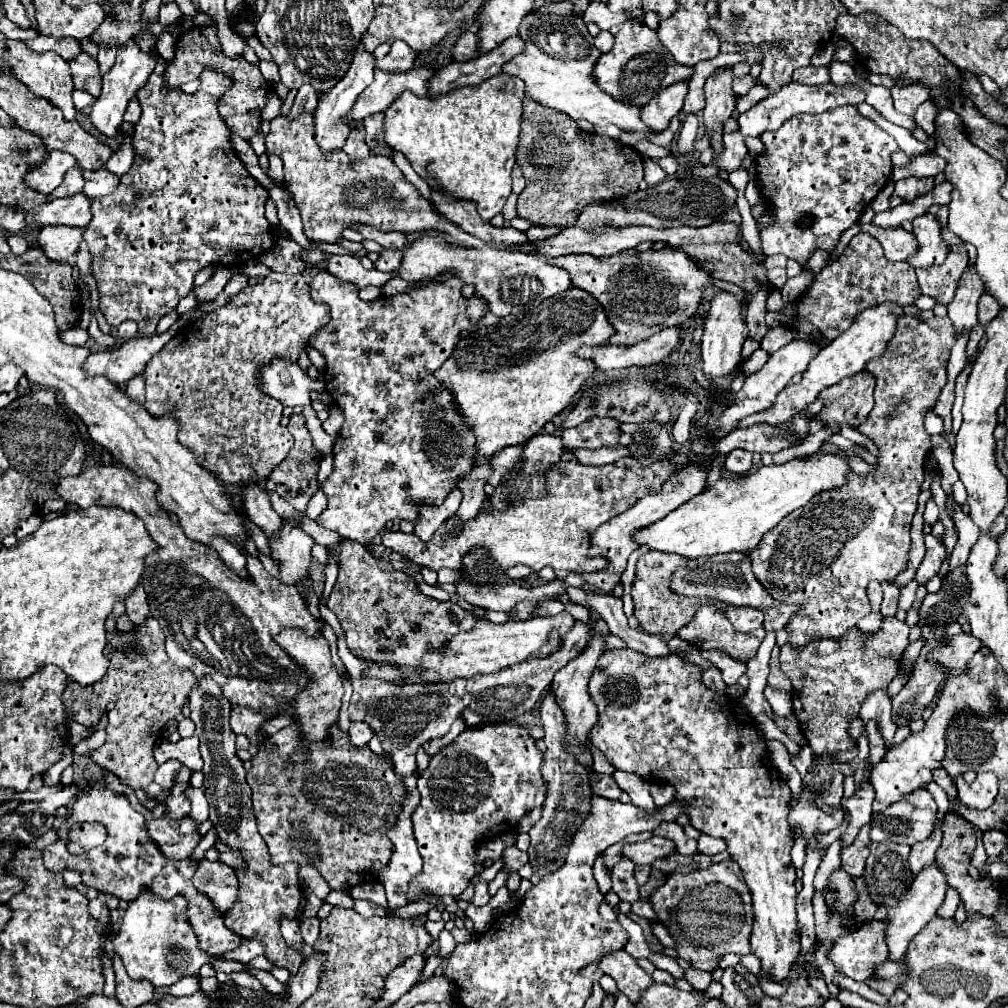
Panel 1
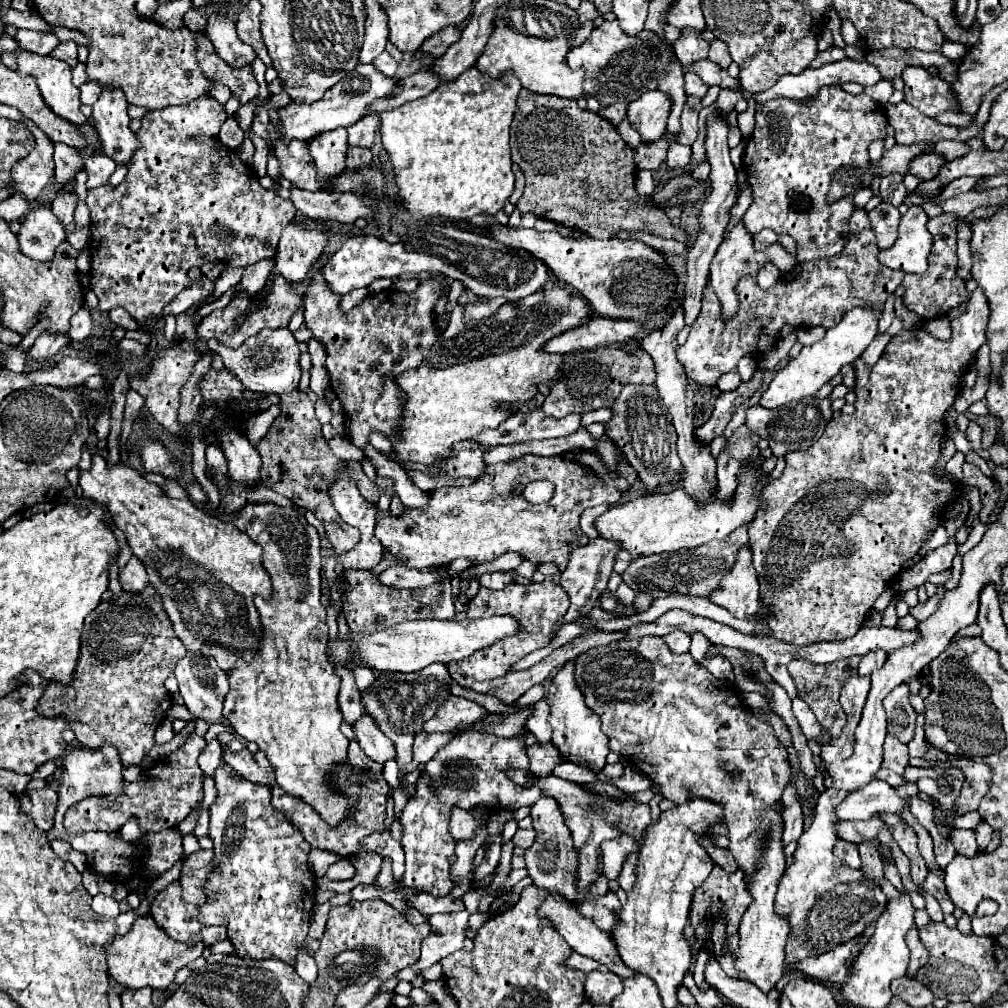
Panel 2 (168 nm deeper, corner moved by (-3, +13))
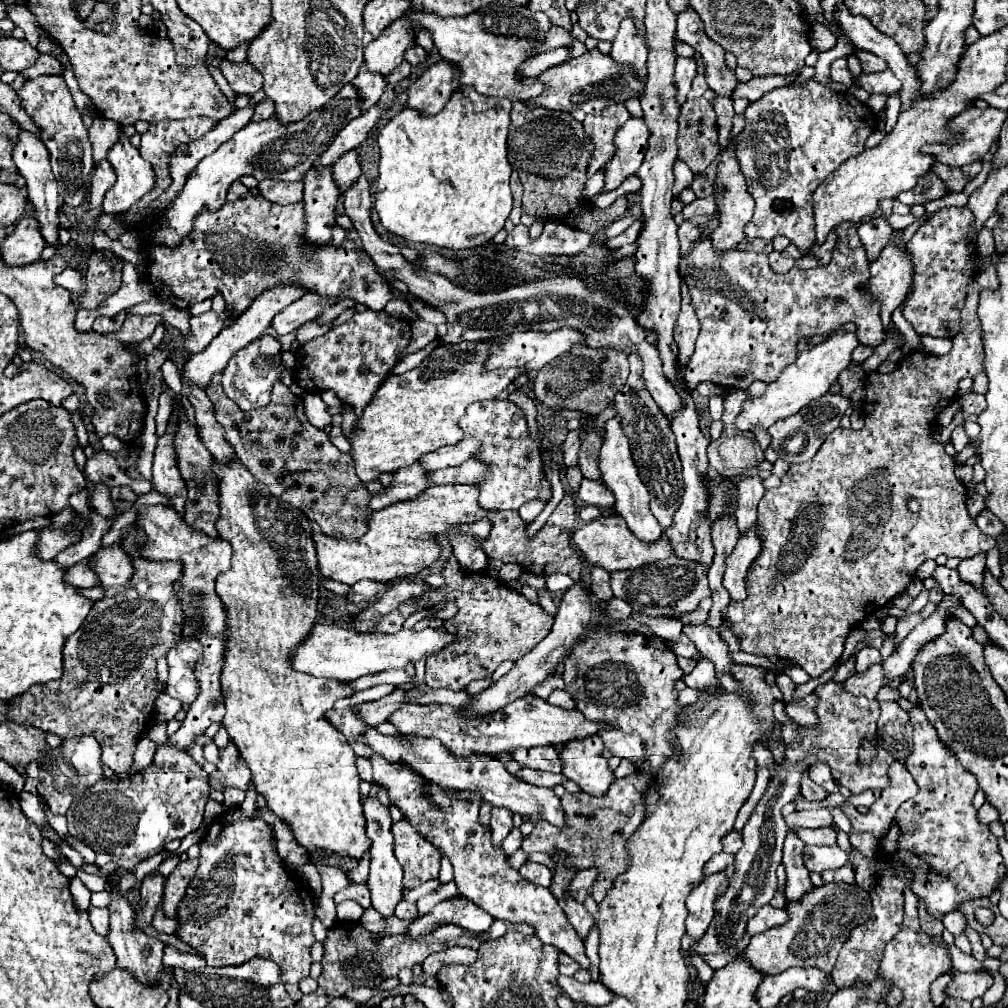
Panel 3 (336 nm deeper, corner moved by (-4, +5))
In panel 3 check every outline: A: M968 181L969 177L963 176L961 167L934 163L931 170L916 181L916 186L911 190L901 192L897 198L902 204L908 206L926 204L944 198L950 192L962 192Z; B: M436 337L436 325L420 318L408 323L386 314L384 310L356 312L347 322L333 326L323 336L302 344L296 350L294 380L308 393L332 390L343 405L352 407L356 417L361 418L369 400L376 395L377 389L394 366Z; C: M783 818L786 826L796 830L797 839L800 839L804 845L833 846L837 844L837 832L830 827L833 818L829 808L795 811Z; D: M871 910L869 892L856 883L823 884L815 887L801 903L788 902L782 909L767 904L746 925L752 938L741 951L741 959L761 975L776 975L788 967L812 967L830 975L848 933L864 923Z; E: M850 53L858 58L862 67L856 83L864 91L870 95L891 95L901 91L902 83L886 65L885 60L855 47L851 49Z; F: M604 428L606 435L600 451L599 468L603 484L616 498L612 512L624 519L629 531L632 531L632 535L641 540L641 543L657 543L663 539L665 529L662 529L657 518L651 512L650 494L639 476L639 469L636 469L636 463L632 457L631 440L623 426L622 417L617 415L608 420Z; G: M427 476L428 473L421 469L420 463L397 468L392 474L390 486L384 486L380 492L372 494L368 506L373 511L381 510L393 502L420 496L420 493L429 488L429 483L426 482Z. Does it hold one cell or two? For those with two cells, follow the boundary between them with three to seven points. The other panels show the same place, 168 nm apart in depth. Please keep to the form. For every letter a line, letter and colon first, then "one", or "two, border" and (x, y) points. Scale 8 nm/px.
A: two, border (931, 170), (941, 181), (951, 191)
B: two, border (410, 323), (410, 340), (397, 355), (399, 360)
C: two, border (829, 827), (823, 825), (815, 828), (795, 829)
D: two, border (785, 908), (788, 916), (786, 922), (751, 936)
E: two, border (888, 68), (885, 67), (882, 70), (861, 73)
F: one
G: one

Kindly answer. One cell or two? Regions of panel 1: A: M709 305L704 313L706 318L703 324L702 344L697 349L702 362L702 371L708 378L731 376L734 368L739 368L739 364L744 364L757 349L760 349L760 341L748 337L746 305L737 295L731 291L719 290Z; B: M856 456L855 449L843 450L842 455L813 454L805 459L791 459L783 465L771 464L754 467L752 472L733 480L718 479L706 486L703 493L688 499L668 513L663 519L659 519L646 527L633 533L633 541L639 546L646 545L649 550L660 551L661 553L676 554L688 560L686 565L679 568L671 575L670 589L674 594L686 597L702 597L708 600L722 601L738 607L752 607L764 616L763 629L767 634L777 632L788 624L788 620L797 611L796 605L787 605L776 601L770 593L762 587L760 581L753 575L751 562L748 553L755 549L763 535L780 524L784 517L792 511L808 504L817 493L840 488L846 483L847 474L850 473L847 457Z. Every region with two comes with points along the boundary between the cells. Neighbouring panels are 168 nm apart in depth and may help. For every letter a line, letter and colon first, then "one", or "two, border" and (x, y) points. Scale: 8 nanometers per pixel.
A: two, border (748, 337), (741, 344), (741, 363)
B: two, border (747, 554), (745, 552), (731, 551), (688, 560)

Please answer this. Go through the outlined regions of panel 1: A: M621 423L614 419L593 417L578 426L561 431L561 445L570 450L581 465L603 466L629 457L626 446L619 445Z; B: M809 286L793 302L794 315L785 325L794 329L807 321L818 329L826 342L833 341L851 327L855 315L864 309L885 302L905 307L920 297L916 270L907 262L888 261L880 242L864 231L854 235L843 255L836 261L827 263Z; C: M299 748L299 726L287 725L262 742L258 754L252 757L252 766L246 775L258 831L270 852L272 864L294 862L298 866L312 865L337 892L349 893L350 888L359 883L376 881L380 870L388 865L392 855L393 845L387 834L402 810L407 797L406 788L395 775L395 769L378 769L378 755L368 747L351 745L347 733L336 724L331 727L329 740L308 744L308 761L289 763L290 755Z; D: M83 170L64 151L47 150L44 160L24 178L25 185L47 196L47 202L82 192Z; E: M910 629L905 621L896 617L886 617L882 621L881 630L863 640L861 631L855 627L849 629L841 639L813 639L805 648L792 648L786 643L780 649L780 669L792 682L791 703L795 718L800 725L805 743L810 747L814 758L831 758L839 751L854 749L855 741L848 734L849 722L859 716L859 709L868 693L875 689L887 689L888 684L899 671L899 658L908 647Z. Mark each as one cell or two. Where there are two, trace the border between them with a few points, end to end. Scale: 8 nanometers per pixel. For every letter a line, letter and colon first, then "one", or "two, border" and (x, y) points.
A: two, border (617, 444), (600, 448), (578, 447), (573, 449)
B: one
C: one
D: two, border (76, 167), (70, 168), (63, 175), (61, 182), (46, 195)
E: one

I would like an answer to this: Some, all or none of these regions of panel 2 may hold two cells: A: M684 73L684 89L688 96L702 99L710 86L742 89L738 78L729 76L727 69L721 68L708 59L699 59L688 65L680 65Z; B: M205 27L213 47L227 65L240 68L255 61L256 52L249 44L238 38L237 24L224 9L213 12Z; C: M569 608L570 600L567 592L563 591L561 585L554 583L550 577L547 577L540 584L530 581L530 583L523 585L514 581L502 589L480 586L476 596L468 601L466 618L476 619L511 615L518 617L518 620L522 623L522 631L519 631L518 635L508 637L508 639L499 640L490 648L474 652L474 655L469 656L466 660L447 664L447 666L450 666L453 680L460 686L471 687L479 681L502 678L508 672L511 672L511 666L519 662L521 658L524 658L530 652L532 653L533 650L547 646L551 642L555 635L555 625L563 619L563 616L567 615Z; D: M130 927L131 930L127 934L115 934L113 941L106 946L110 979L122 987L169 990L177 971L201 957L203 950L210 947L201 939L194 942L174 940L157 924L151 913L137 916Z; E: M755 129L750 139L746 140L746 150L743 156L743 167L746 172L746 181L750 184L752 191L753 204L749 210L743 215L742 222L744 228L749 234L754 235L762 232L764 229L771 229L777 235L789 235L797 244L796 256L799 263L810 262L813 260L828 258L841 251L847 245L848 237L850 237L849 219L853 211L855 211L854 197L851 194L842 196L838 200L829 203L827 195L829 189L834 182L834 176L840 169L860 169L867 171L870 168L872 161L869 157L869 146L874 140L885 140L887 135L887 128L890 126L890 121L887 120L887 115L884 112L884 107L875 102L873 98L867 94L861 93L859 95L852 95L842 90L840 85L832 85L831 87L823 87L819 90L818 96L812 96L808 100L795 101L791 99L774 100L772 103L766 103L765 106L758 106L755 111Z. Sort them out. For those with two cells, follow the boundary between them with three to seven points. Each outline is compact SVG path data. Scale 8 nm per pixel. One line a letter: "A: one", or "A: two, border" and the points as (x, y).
A: two, border (684, 73), (686, 71), (694, 72), (709, 87)
B: one
C: one
D: one
E: one

